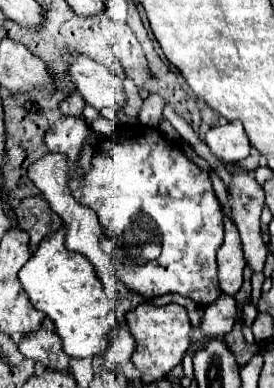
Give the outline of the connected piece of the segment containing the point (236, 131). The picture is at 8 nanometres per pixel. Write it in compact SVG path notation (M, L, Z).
M230 122L226 126L210 128L204 136L210 152L224 164L240 162L250 154L250 142L244 134L240 122Z

